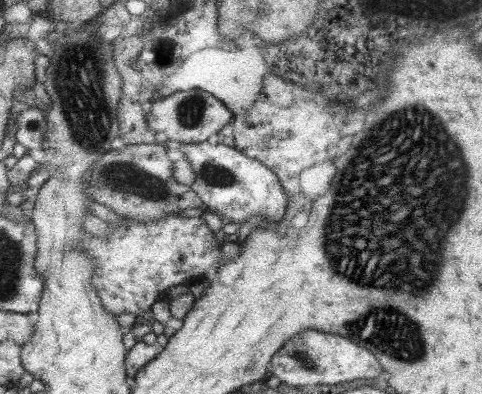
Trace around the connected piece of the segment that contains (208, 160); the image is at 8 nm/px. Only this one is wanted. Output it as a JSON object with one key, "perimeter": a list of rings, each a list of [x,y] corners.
{"perimeter":[[[203,141],[180,144],[178,149],[196,175],[190,188],[202,201],[204,210],[214,212],[222,220],[232,223],[240,223],[252,216],[260,216],[263,221],[265,218],[267,223],[285,220],[289,195],[282,189],[276,174],[259,161],[221,143],[211,145]]]}

